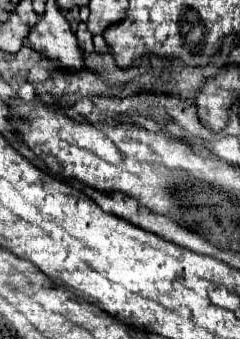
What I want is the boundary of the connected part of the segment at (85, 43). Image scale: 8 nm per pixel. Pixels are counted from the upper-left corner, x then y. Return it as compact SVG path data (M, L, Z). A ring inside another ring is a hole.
M79 22L77 40L79 40L79 46L81 46L85 52L93 52L93 36L91 36L91 32L87 30L87 24L85 24L85 22Z

